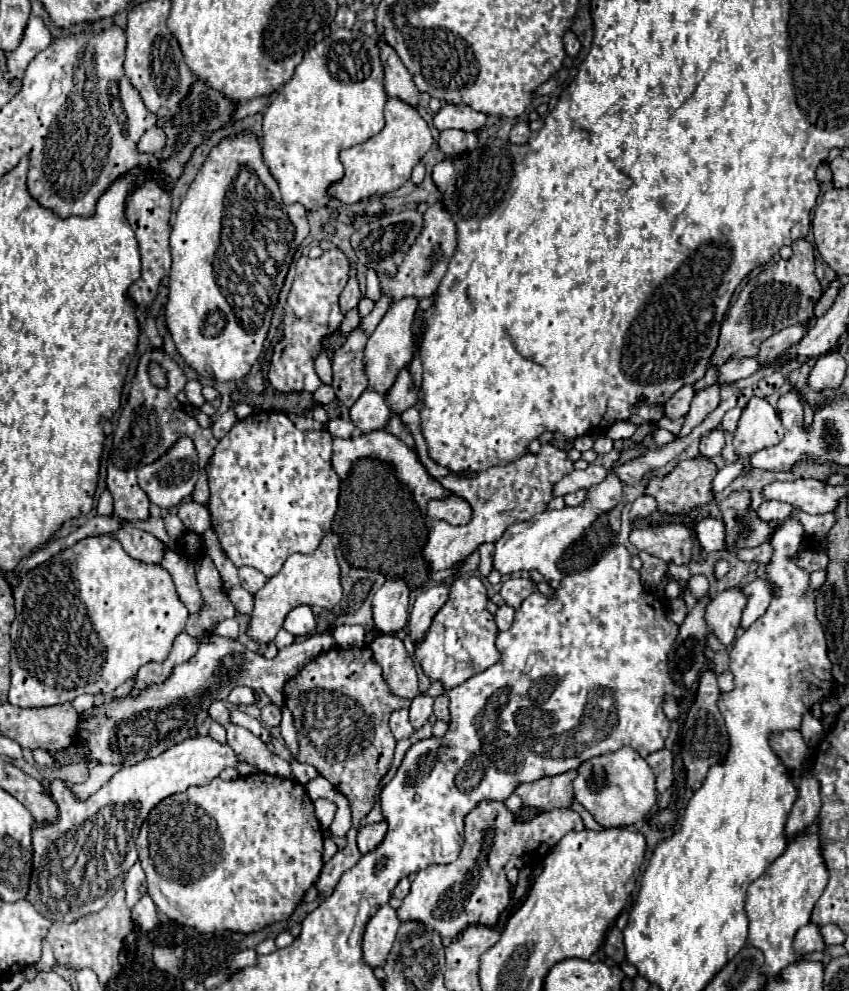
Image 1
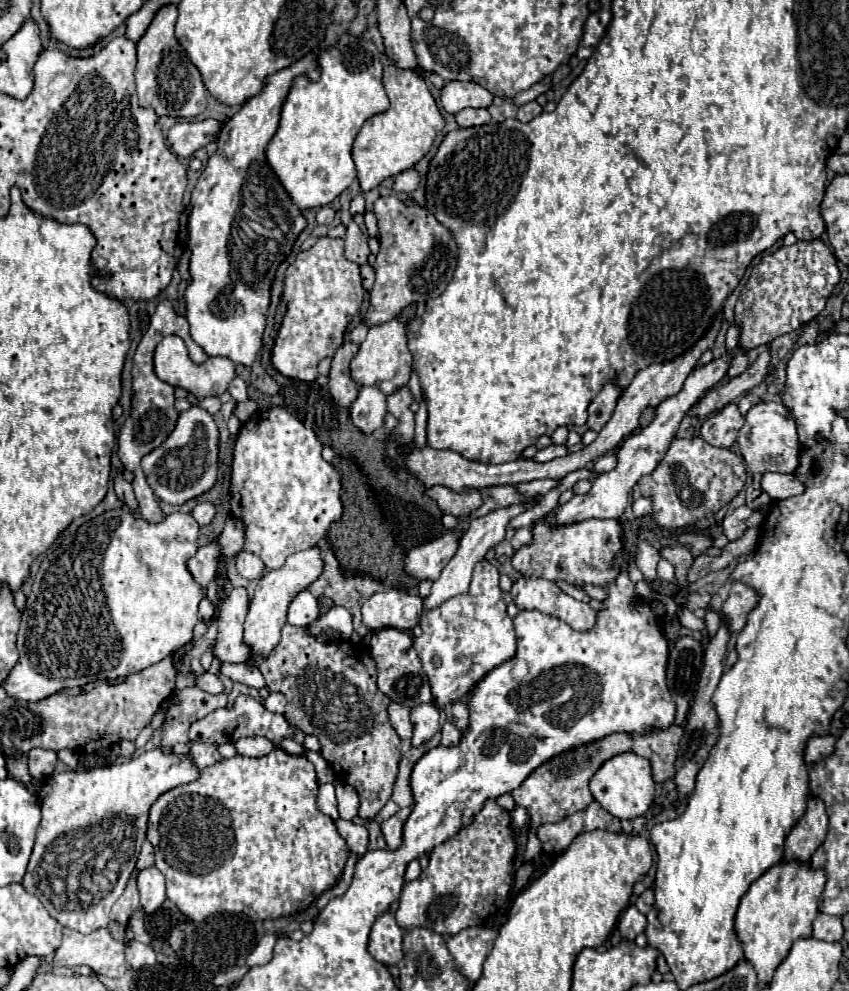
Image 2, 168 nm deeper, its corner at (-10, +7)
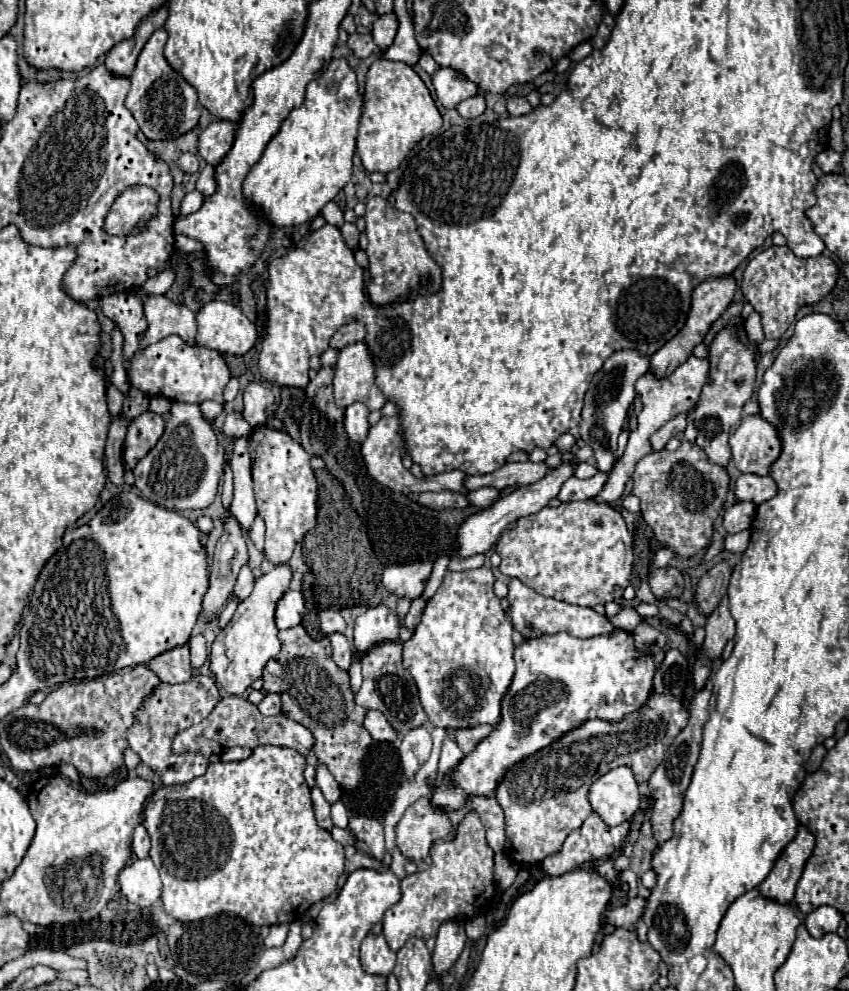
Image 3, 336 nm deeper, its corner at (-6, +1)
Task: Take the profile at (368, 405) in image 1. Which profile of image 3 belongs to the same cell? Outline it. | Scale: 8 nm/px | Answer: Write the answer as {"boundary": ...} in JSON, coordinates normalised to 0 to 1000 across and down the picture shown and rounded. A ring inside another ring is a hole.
{"boundary":[[[418,406],[406,412],[406,436],[416,446],[428,446],[435,436],[435,412]]]}

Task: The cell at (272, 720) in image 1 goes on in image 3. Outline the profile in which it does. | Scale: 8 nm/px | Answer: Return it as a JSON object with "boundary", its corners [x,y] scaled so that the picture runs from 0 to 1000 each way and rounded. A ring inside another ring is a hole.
{"boundary":[[[312,700],[312,704],[305,710],[305,716],[310,723],[326,723],[331,720],[331,704],[326,700]]]}

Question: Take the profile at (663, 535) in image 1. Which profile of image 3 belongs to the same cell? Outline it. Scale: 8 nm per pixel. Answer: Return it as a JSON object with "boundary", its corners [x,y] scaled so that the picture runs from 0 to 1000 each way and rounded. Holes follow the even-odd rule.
{"boundary":[[[790,571],[769,575],[764,591],[774,603],[800,603],[804,597],[804,581],[797,573]]]}

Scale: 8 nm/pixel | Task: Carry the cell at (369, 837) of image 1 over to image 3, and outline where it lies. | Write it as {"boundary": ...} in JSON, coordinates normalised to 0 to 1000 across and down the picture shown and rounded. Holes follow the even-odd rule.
{"boundary":[[[505,805],[491,807],[482,813],[465,836],[465,852],[479,868],[498,868],[512,848],[527,846],[531,829],[527,819],[517,819],[508,813]]]}

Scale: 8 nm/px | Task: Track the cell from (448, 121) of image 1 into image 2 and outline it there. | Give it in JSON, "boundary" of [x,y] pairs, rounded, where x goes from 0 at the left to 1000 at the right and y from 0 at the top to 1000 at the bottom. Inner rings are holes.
{"boundary":[[[531,81],[519,89],[519,105],[531,115],[538,115],[550,107],[576,107],[578,101],[578,93],[562,83]]]}

